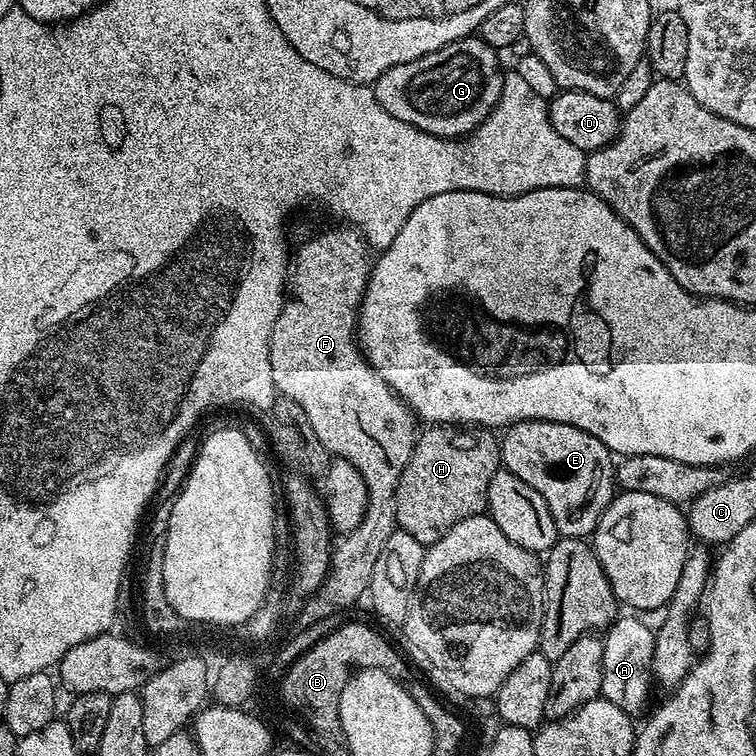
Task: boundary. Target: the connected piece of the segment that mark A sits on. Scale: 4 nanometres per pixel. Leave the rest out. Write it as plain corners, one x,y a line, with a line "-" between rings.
635,614
621,615
612,621
603,633
602,686
600,696
614,702
623,712
636,718
648,704
648,695
654,689
652,679
652,655
654,654
654,632
642,626

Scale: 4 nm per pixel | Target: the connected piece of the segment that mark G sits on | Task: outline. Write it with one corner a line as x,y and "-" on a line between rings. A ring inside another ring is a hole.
479,35
465,36
422,58
414,58
414,62
390,66
390,70
376,79
374,91
387,112
410,126
418,126
418,130
449,138
471,136
502,94
505,73
500,72
500,60
496,56
499,56
497,49
491,48

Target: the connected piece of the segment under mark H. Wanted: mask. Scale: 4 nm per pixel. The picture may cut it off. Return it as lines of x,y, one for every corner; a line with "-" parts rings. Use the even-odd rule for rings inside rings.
434,424
425,427
423,431
417,435
416,445
410,454
410,462
406,462
406,470
402,470
402,478
398,482
398,490
396,491
396,526
399,531
410,534
414,538
418,538
418,542
422,542
425,546
433,544
438,538
442,538
450,531
458,522
462,522
466,518
483,513
488,506
488,491
490,490
490,478
494,478
496,469
501,467
500,458
500,440
495,431
487,428
478,428
475,426
457,426
454,424

